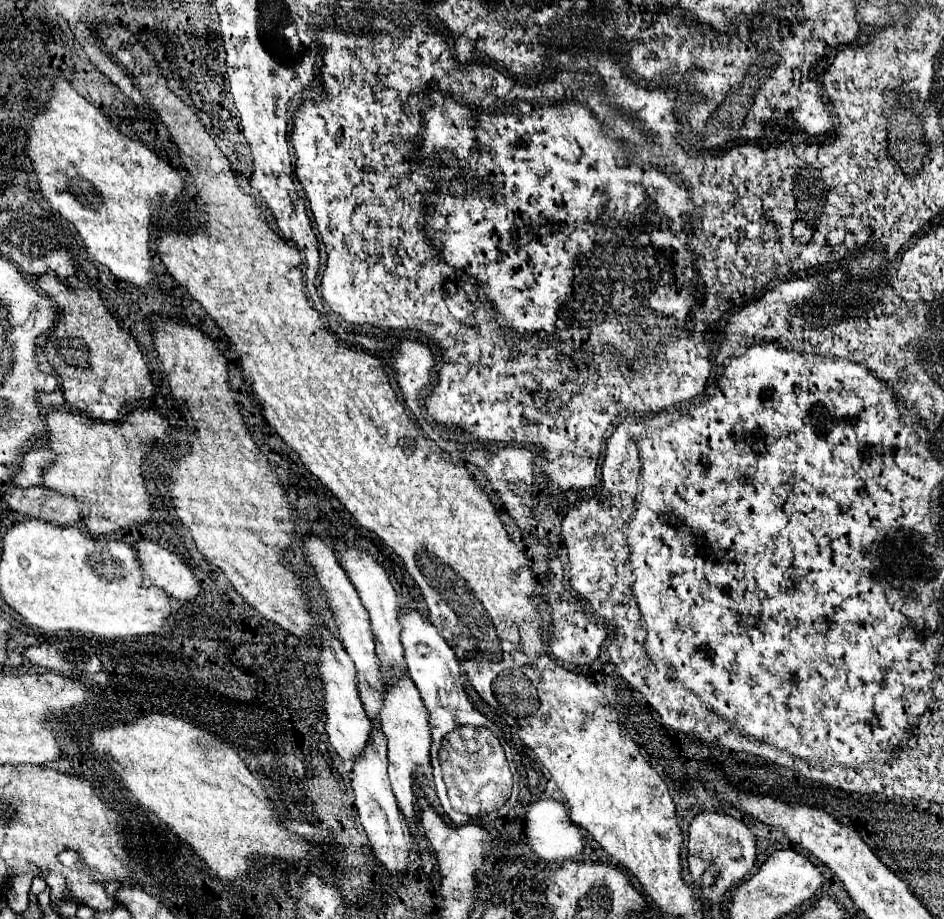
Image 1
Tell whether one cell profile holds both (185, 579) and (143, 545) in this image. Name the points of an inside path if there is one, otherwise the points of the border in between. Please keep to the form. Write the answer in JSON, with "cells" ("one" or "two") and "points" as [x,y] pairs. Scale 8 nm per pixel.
{"cells":"one","points":[[179,570],[166,564]]}

